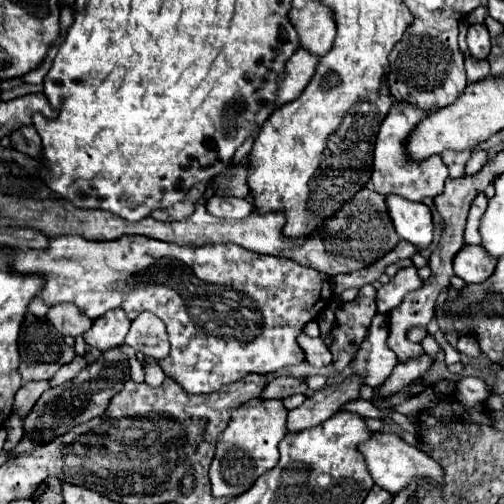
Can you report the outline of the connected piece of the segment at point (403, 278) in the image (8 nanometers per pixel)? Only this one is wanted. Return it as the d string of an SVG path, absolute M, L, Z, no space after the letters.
M415 265L399 269L397 275L377 291L377 311L389 313L393 307L401 305L401 301L405 299L407 293L411 293L419 287L423 287L423 281L421 281Z

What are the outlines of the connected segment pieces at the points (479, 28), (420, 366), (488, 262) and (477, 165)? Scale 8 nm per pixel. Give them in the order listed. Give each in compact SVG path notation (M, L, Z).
M469 25L467 45L469 45L471 57L475 57L475 59L487 59L489 51L491 51L491 39L489 39L487 27L485 25Z
M423 355L421 359L417 361L407 361L407 363L401 363L393 369L391 377L387 377L387 381L379 387L379 395L381 397L387 397L387 395L393 395L397 391L401 391L405 385L409 385L413 379L417 379L419 375L423 375L429 367L433 365L433 359Z
M463 245L453 261L455 275L465 283L481 283L489 279L495 265L495 257L487 257L487 253L483 253L483 245Z
M475 149L469 163L467 163L467 167L465 167L465 173L469 173L469 175L477 173L485 163L487 163L487 151L485 149Z

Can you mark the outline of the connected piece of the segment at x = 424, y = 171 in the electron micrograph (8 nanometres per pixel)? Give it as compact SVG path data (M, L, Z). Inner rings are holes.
M407 101L393 103L391 111L387 113L387 117L381 123L377 143L375 143L375 161L373 161L371 181L373 181L373 187L377 193L381 193L381 195L397 193L401 197L407 197L409 201L421 201L425 197L437 197L443 191L443 183L449 177L449 173L447 173L447 165L443 165L441 155L431 155L423 161L413 161L409 157L409 153L405 151L405 143L407 143L407 137L411 135L411 131L419 125L419 121L423 121L431 113L435 113L435 109L425 111Z

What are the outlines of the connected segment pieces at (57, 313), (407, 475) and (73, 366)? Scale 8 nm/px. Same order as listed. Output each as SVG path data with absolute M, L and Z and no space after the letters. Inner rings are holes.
M67 303L51 307L47 319L51 321L51 325L55 325L55 329L59 329L59 333L71 337L79 337L87 333L93 325L93 321L87 315L83 315L75 305L67 305Z
M387 431L375 433L369 441L359 445L359 451L365 455L365 461L367 461L367 467L369 467L373 481L379 487L383 487L385 491L389 491L391 495L401 493L409 485L411 479L427 477L427 479L443 485L443 467L431 455L423 453L421 449L417 449L413 445L407 445L395 433L387 433Z
M76 356L71 362L63 365L50 380L51 387L71 381L78 373L89 365L81 365L81 356Z

